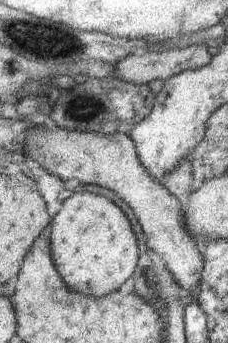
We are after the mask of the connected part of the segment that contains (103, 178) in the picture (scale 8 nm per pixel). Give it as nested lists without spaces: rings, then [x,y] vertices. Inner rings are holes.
[[[35,126],[26,131],[27,141],[24,143],[26,154],[29,159],[39,162],[45,170],[53,176],[57,176],[62,181],[77,178],[81,185],[103,186],[103,188],[116,192],[136,214],[137,220],[145,234],[148,248],[157,252],[162,258],[164,266],[171,272],[171,275],[180,288],[185,288],[187,292],[193,292],[200,284],[201,270],[203,270],[202,249],[195,240],[189,236],[185,222],[183,222],[183,209],[177,197],[173,196],[160,181],[149,176],[149,173],[139,160],[136,148],[130,135],[125,133],[97,134],[95,132],[70,131],[57,127],[57,130],[45,128],[45,126]]]

